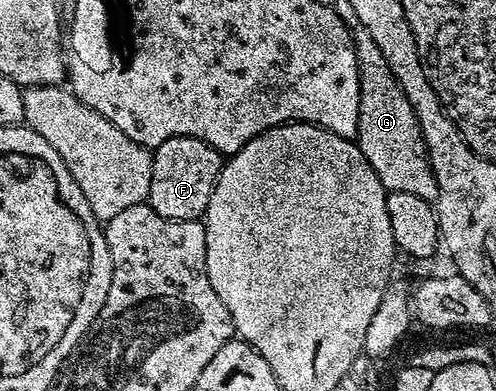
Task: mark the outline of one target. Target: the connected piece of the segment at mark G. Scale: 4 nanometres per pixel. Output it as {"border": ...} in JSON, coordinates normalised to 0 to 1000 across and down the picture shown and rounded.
{"border":[[[726,66],[714,69],[710,84],[720,159],[728,169],[724,322],[716,363],[724,384],[732,384],[732,404],[740,404],[758,468],[768,471],[778,494],[813,488],[867,517],[879,514],[881,468],[869,435],[865,386],[849,340],[845,302],[778,164],[764,118],[756,118],[748,87],[740,87],[740,77]]]}

